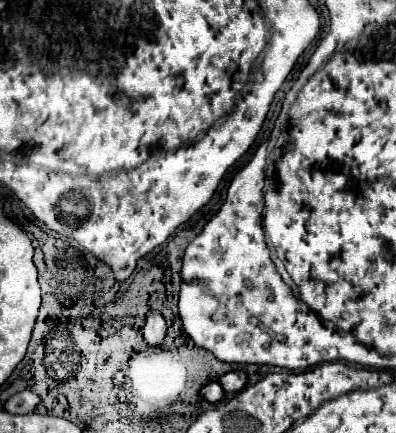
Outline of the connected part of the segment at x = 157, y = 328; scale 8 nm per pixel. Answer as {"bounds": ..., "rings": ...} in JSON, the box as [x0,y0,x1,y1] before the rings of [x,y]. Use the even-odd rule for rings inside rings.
{"bounds":[143,312,165,346],"rings":[[[149,312],[147,314],[147,324],[143,326],[143,338],[149,346],[161,346],[165,338],[165,320],[159,312]]]}

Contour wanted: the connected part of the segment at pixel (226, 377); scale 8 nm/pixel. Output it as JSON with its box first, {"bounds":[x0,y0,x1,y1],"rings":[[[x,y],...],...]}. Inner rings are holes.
{"bounds":[219,372,247,394],"rings":[[[229,372],[229,374],[223,374],[223,376],[219,378],[219,384],[223,386],[223,390],[225,390],[227,394],[235,394],[235,392],[243,390],[245,382],[247,382],[245,372]]]}

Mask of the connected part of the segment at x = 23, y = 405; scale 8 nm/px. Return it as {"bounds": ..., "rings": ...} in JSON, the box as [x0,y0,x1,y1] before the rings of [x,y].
{"bounds":[5,390,39,414],"rings":[[[23,390],[15,394],[11,400],[7,400],[5,410],[11,414],[27,414],[27,412],[33,412],[37,406],[39,406],[39,396],[31,390]]]}

